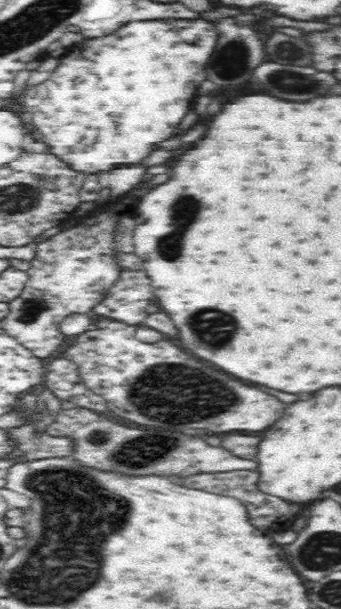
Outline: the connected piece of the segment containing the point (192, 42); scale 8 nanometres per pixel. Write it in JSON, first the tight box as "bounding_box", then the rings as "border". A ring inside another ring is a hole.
{"bounding_box":[22,20,218,174],"border":[[[136,20],[136,24],[128,24],[128,28],[120,28],[120,32],[116,32],[116,36],[100,36],[96,40],[86,38],[76,48],[68,48],[68,52],[60,58],[60,64],[52,72],[48,82],[42,82],[34,88],[24,90],[22,108],[24,108],[24,112],[30,112],[34,116],[32,124],[44,136],[44,142],[50,146],[50,152],[60,156],[64,162],[70,164],[70,168],[74,168],[78,172],[94,174],[94,172],[102,172],[102,170],[112,170],[118,164],[139,164],[140,160],[146,158],[154,150],[154,144],[176,134],[178,124],[188,114],[192,100],[196,98],[196,88],[200,86],[200,82],[206,80],[206,62],[214,52],[216,40],[218,40],[216,26],[208,20],[180,20],[180,24],[140,24],[140,20]]]}

